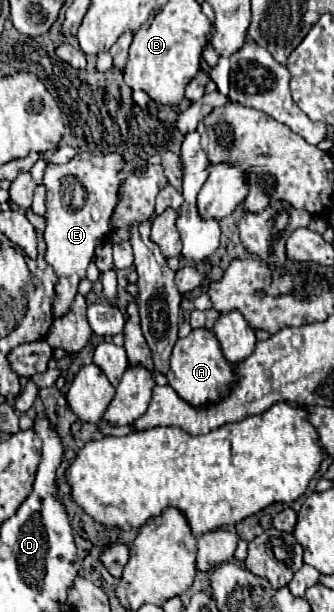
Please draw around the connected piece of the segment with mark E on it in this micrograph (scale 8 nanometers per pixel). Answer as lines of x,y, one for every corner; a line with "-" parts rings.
78,152
68,164
48,164
46,174
44,174
44,186
46,186
46,262
54,268
58,276
58,286
56,286
56,300
54,300
54,316
60,318
66,314
70,308
70,302
78,294
78,282
86,276
86,268
94,258
96,246
106,242
106,234
110,232
110,222
112,222
112,212
114,206
118,204
118,188
120,188
120,178
118,170
122,168
122,158
118,154
108,154
108,156
94,156
90,152

